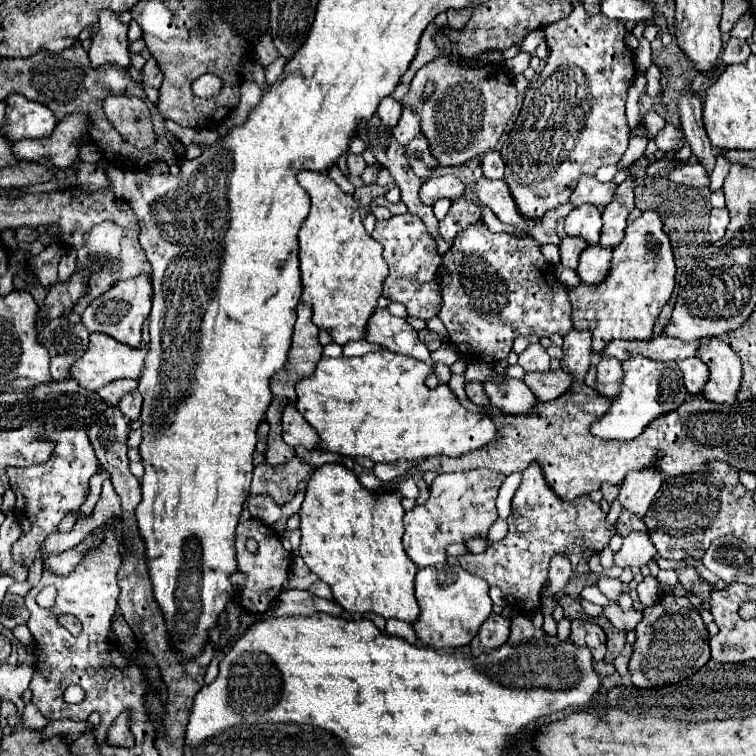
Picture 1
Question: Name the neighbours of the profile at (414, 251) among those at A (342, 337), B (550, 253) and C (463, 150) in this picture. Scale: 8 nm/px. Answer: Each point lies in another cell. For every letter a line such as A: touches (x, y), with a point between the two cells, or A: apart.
A: touches (384, 259)
B: apart
C: apart

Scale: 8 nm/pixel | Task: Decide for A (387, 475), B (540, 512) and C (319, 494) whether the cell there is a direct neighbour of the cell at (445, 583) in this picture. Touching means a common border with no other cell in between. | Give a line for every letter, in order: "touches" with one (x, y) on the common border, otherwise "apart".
A: apart
B: touches (474, 574)
C: touches (416, 598)

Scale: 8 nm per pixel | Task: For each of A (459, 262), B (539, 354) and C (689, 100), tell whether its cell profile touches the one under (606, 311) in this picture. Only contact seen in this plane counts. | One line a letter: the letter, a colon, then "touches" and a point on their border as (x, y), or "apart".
A: touches (570, 308)
B: apart
C: apart

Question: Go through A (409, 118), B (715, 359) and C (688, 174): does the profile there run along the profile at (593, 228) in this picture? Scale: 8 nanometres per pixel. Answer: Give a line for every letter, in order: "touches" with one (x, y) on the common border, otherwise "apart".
A: apart
B: apart
C: apart

